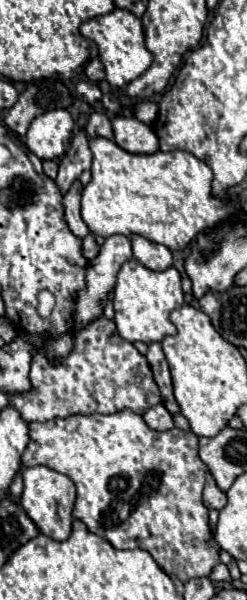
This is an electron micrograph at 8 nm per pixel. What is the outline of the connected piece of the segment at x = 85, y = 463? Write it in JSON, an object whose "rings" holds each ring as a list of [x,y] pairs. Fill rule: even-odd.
{"rings":[[[131,409],[101,415],[71,415],[65,419],[31,423],[31,441],[21,457],[23,467],[45,465],[67,477],[77,487],[73,517],[83,521],[91,533],[107,539],[115,549],[145,549],[159,567],[181,579],[207,577],[219,563],[219,545],[209,527],[209,509],[201,501],[207,467],[197,455],[199,437],[177,427],[169,431],[153,431],[141,415]]]}

